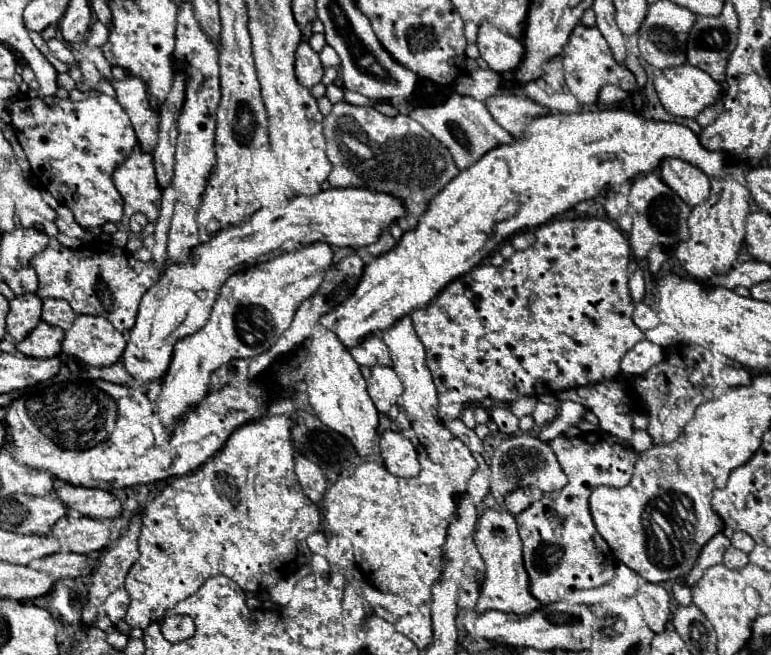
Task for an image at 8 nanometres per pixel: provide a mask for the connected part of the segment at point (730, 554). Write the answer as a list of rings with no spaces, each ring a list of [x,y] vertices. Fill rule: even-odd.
[[[730,548],[724,554],[724,566],[728,566],[728,568],[744,568],[746,564],[748,564],[748,556],[738,548]]]

